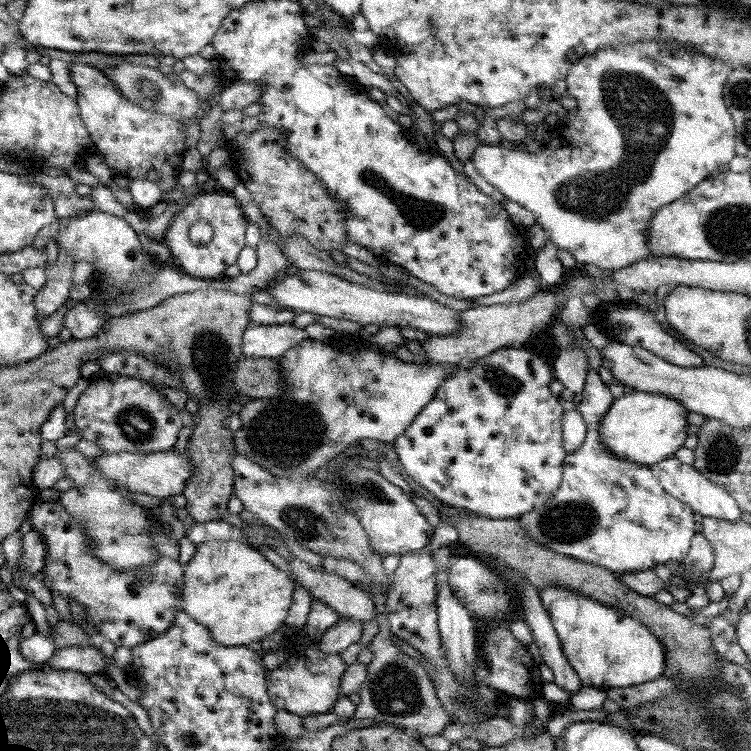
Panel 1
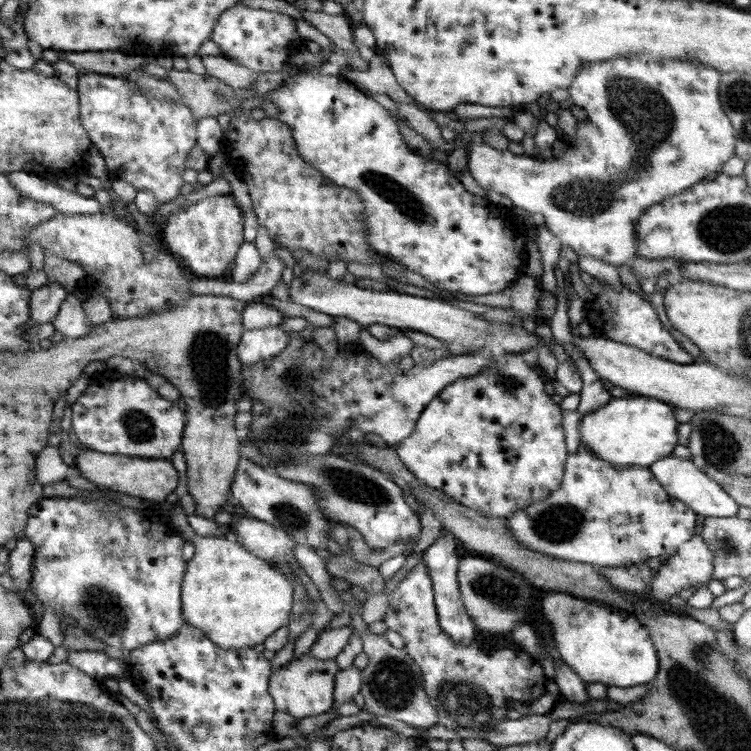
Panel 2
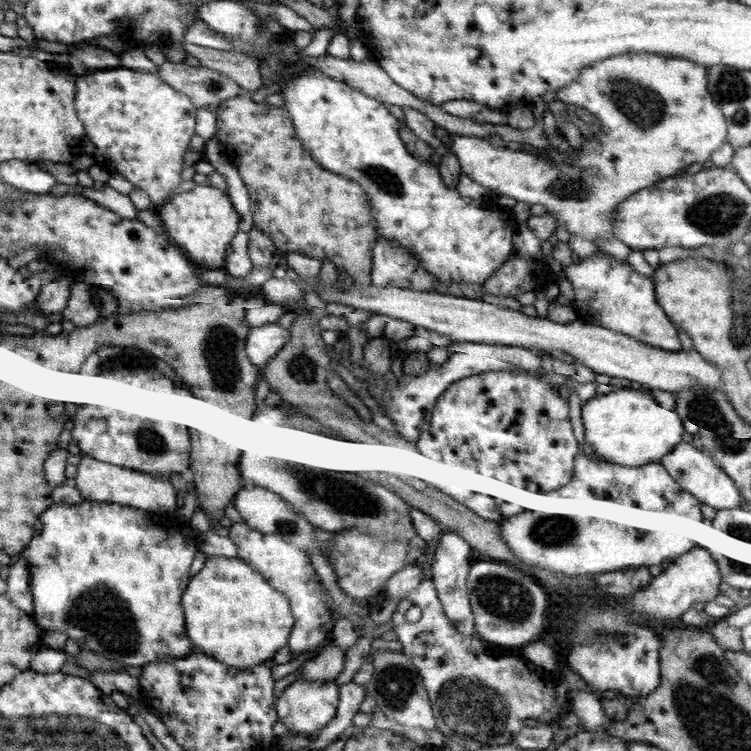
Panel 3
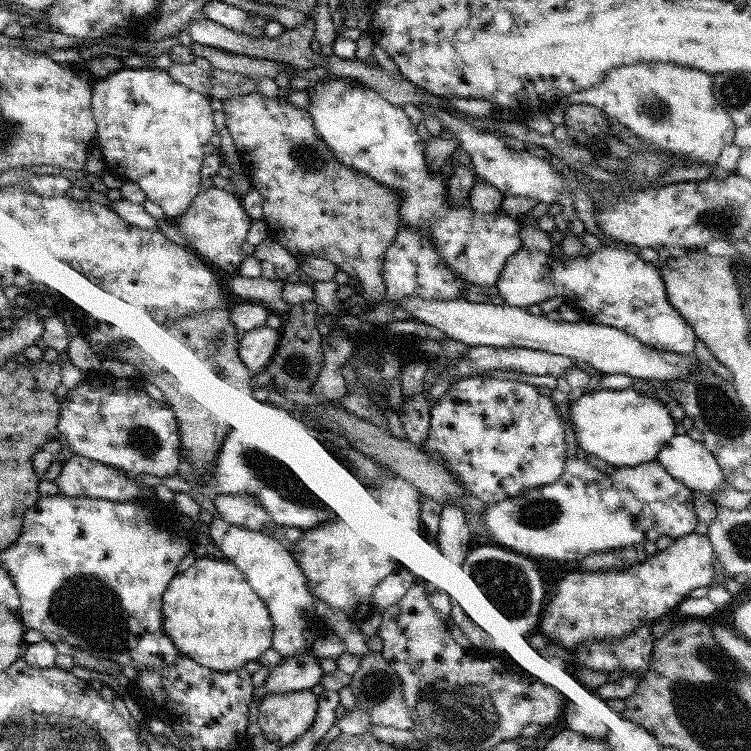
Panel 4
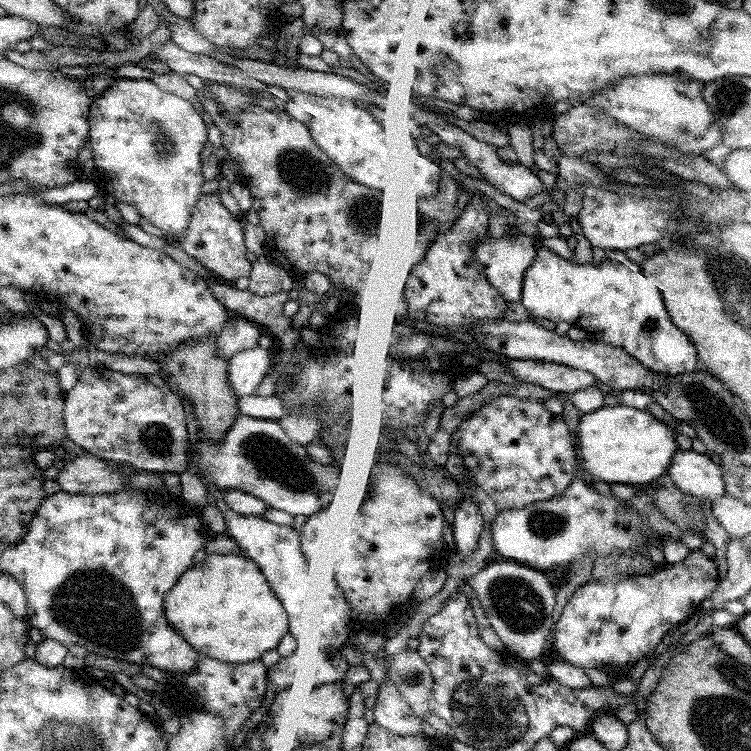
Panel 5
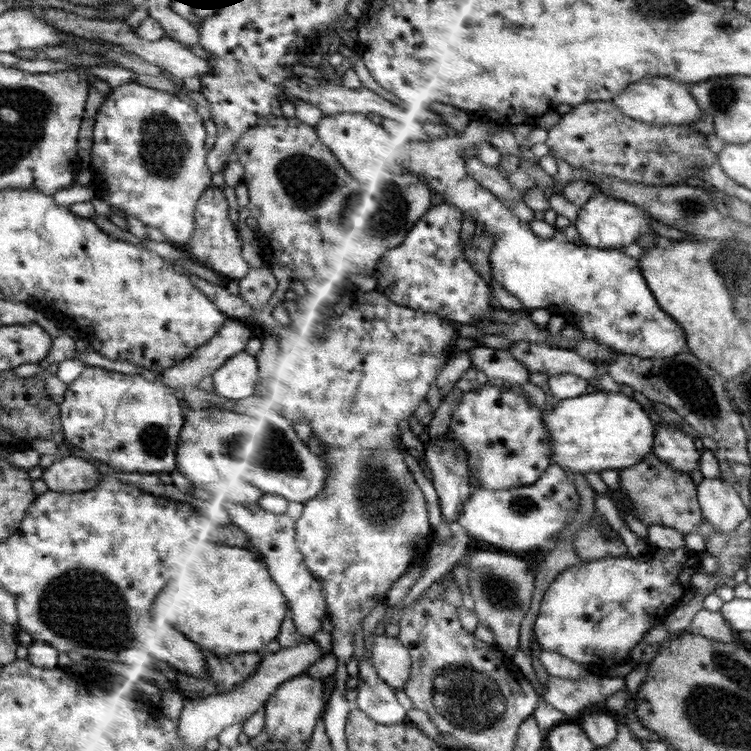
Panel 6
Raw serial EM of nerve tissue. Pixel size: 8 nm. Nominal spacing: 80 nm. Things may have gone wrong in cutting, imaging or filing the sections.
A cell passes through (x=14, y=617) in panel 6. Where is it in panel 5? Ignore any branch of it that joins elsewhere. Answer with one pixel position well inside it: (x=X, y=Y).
(x=9, y=589)

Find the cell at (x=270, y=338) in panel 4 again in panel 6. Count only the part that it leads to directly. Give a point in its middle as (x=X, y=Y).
(x=237, y=378)

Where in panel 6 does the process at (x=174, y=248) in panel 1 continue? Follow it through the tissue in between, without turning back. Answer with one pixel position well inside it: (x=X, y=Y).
(x=216, y=243)

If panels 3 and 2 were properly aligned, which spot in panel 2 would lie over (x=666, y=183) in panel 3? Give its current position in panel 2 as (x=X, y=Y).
(x=672, y=195)

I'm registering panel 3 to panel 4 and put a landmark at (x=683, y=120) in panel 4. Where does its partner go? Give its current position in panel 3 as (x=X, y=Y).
(x=670, y=117)

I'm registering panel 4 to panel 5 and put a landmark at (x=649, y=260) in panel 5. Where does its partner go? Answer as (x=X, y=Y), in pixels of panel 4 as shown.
(x=662, y=255)

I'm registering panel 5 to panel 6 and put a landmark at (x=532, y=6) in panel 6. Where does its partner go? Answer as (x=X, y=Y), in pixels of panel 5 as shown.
(x=525, y=7)

